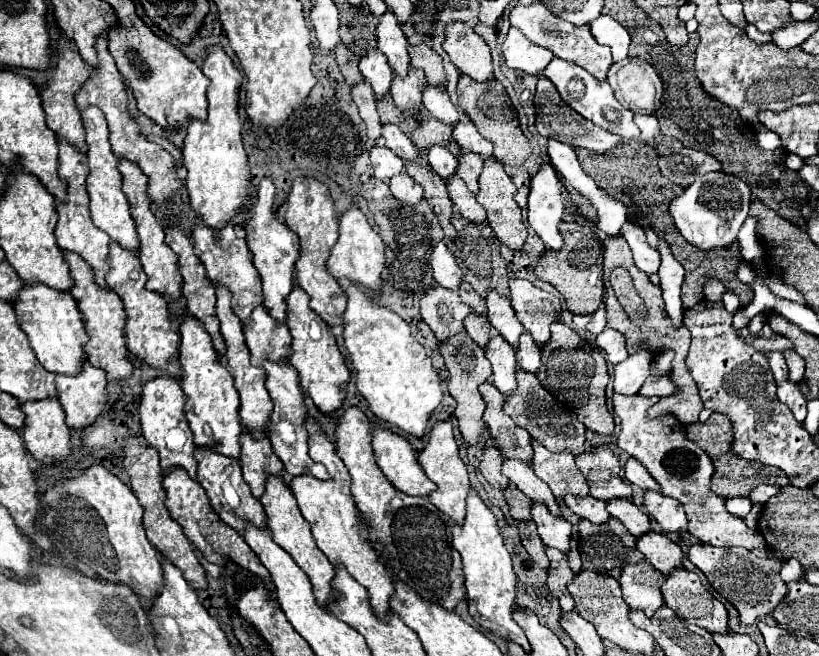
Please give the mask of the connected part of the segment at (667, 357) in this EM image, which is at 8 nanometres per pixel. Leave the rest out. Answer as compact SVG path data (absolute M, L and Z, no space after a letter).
M671 349L661 351L661 353L653 359L653 363L651 363L651 375L669 375L673 357L675 357L675 355L673 355Z

